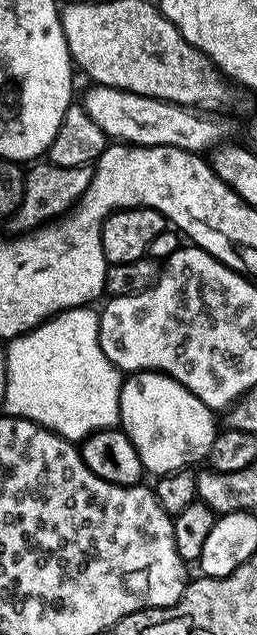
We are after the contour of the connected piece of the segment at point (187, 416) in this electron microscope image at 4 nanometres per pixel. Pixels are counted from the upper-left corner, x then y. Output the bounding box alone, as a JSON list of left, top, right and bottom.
[119,370,217,476]

